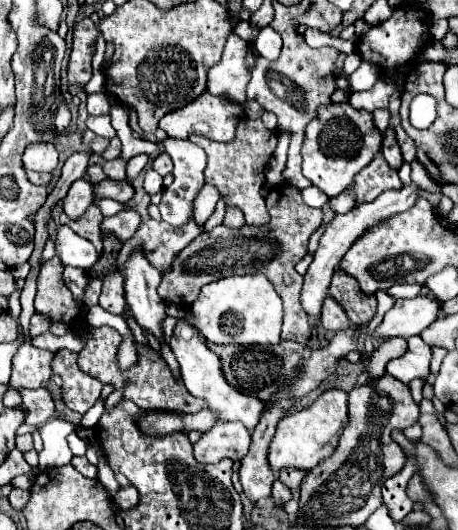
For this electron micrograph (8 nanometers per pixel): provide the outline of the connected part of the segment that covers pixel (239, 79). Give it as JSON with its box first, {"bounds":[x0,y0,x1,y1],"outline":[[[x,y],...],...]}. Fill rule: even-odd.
{"bounds":[208,33,252,103],"outline":[[[236,33],[228,37],[220,63],[212,67],[208,75],[210,93],[226,95],[228,99],[236,99],[236,103],[246,101],[246,83],[250,83],[252,75],[246,65],[246,55],[250,49],[250,43],[240,39]]]}

